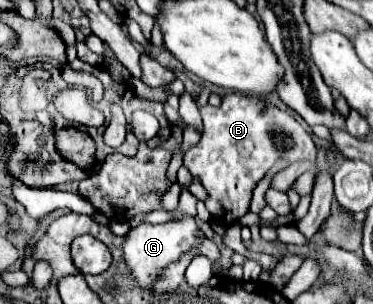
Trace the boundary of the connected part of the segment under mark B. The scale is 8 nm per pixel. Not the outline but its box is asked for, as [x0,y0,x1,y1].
[183,92,317,226]

